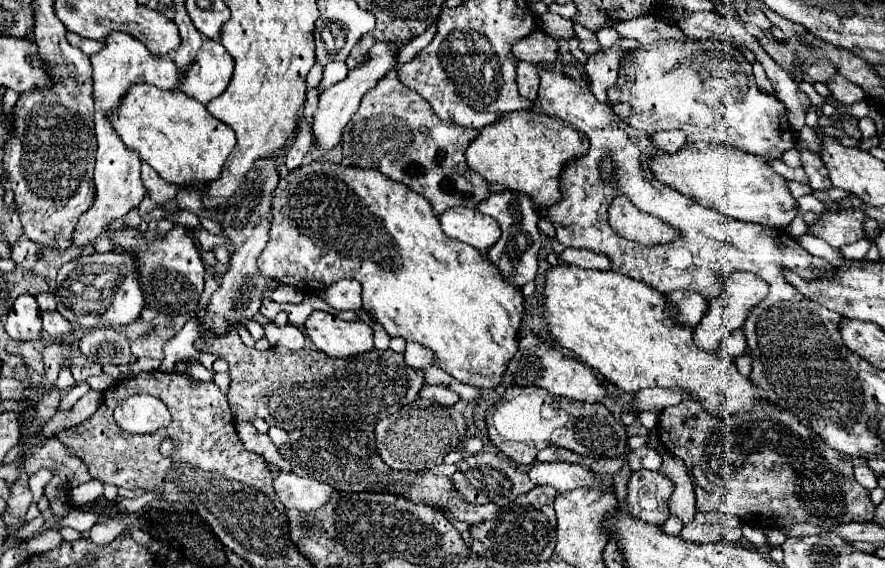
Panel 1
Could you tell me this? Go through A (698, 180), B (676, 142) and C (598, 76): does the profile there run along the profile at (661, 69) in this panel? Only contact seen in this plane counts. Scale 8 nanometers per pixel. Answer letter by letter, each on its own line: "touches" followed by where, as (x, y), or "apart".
A: touches (727, 145)
B: touches (683, 133)
C: touches (612, 86)

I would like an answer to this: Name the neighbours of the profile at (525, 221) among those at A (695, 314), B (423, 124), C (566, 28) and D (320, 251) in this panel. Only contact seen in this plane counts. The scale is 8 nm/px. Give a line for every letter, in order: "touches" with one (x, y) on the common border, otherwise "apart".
A: apart
B: touches (482, 199)
C: apart
D: touches (500, 271)

